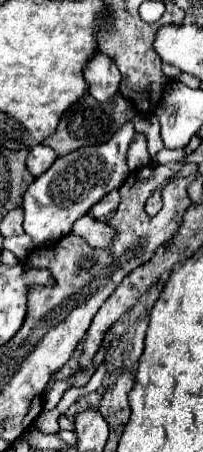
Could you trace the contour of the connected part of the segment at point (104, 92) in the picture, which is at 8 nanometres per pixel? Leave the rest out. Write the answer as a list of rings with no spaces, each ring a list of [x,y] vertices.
[[[95,52],[89,58],[89,62],[83,70],[83,76],[89,86],[89,94],[95,96],[95,100],[109,102],[111,96],[119,92],[121,74],[119,74],[115,62],[103,52]]]

